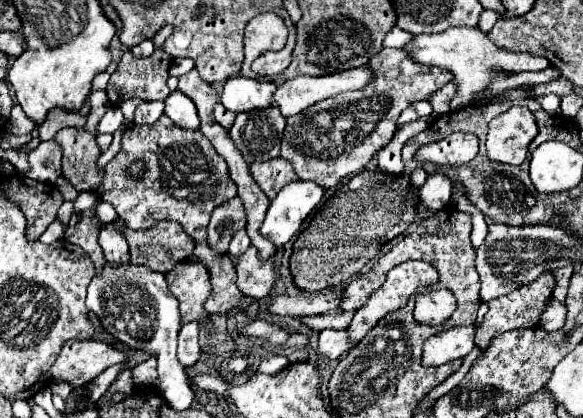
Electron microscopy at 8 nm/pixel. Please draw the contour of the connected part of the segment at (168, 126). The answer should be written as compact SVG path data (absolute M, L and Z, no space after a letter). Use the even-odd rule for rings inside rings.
M164 114L154 124L144 126L128 126L122 134L122 148L108 162L106 174L102 184L96 190L100 200L106 200L114 206L118 216L126 220L130 228L150 228L158 220L176 220L184 226L184 230L196 240L198 248L194 256L188 260L202 260L212 274L212 288L210 300L206 300L206 310L210 314L228 314L242 304L242 292L234 280L234 264L224 254L218 256L206 248L206 226L212 210L236 196L236 184L230 178L226 160L214 150L210 140L202 136L198 130L184 130L178 128L170 118ZM142 162L142 178L132 178L128 174L130 166Z

